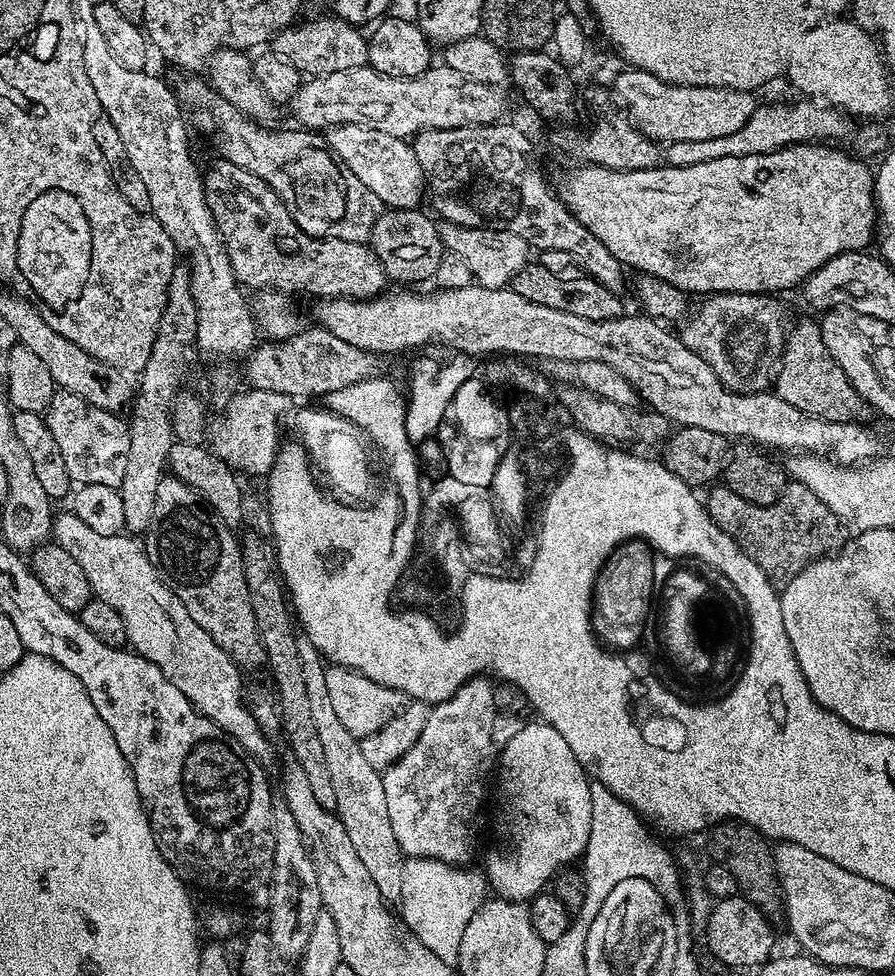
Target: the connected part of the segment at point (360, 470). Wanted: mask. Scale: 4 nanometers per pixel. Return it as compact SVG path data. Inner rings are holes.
M302 408L297 413L293 413L294 424L300 434L299 439L304 446L304 451L311 463L316 467L324 468L324 476L327 482L340 492L348 491L353 501L360 502L363 496L371 497L372 492L372 456L368 453L369 445L359 428L352 424L344 416L339 416L335 412L321 408Z

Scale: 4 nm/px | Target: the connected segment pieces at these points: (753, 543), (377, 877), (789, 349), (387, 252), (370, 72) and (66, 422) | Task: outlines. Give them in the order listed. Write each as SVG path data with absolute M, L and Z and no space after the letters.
M788 482L778 499L772 505L764 507L753 507L751 502L740 498L728 487L716 487L711 489L713 492L709 494L708 500L706 496L706 507L712 515L712 521L724 532L729 532L737 544L756 559L758 566L773 582L793 580L807 564L837 551L845 543L845 525L834 514L834 510L830 510L830 506L826 506L826 502L822 502L822 498L818 498L818 494L814 494L814 490L810 490L804 484Z
M303 634L298 635L298 658L302 662L311 716L314 717L315 729L318 730L319 741L322 742L323 753L326 754L327 769L330 770L330 779L337 798L334 810L346 826L346 834L350 834L354 851L358 858L362 858L362 866L366 866L370 878L374 878L374 884L380 888L380 893L389 902L399 901L406 857L398 846L398 838L394 838L394 826L390 826L384 777L374 766L370 766L370 762L366 762L358 737L350 734L346 726L342 726L326 687L325 661L314 642Z
M815 319L800 320L793 328L791 325L784 341L784 355L778 360L779 368L780 373L776 372L774 376L774 391L782 402L790 402L790 406L799 412L832 424L851 424L861 419L866 401L860 397L850 378L846 378L842 366L834 362L830 350L826 350L822 330Z
M395 208L385 209L376 219L374 230L368 239L369 247L380 260L385 277L402 284L422 282L435 277L438 263L445 255L446 249L441 242L437 223L434 223L419 209Z
M365 66L362 68L351 68L350 70L338 70L334 74L313 76L305 79L296 93L292 95L290 107L292 107L293 114L296 115L295 123L309 130L327 130L334 124L369 124L374 130L382 130L382 134L390 134L391 136L399 136L401 138L412 138L415 137L417 132L425 128L475 128L478 124L495 124L503 121L505 119L504 96L500 92L503 91L501 91L499 87L468 80L462 74L458 74L446 66L427 68L422 74L418 74L417 76L387 76L386 74L376 72L374 69Z
M57 391L48 403L46 419L50 426L50 434L54 434L58 447L62 449L62 459L66 462L66 474L73 485L97 484L119 489L122 478L126 475L126 458L130 458L130 430L128 420L123 415L108 412L105 408L91 404L78 394Z

